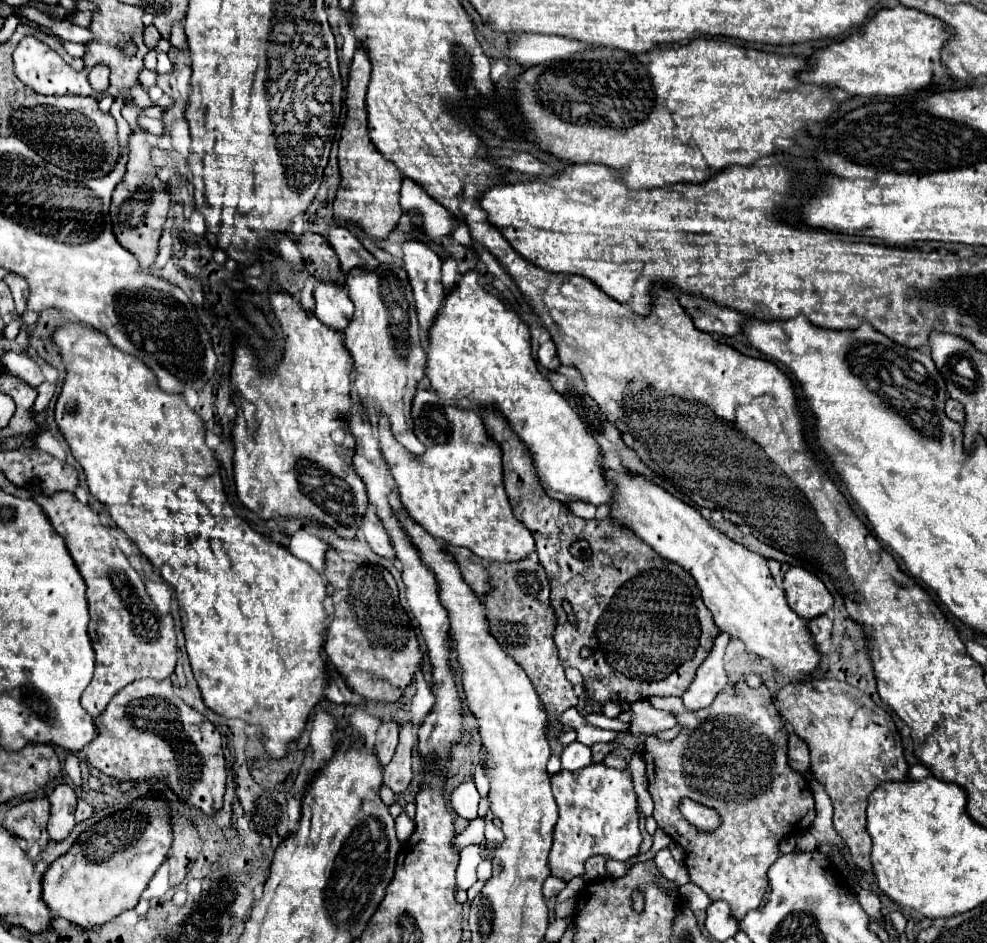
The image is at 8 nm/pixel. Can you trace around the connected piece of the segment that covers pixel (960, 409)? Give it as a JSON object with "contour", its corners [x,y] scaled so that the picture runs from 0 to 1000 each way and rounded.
{"contour":[[[960,422],[960,424],[958,424],[958,441],[960,441],[963,445],[967,445],[967,448],[977,450],[977,431],[975,431],[971,424]]]}

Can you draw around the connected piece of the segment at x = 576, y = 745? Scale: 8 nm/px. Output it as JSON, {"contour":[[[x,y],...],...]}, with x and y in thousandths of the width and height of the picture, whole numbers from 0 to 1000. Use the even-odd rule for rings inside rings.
{"contour":[[[582,785],[580,789],[575,789],[569,797],[569,814],[584,819],[588,814],[594,814],[600,810],[600,795],[594,789],[588,789],[586,785]]]}

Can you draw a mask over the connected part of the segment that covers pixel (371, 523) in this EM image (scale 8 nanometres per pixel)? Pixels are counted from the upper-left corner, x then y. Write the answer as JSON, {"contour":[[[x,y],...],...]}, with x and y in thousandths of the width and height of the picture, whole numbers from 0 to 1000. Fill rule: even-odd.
{"contour":[[[373,534],[373,539],[371,539],[369,551],[367,551],[367,571],[373,575],[373,579],[375,579],[381,587],[385,587],[385,590],[389,590],[389,592],[393,592],[393,594],[399,592],[399,583],[397,583],[395,571],[393,571],[391,562],[389,562],[385,549],[381,547],[379,537],[375,537],[375,534]]]}

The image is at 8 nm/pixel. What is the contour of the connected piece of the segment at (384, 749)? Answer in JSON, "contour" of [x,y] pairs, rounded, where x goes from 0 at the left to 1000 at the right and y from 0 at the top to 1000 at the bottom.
{"contour":[[[391,764],[383,772],[379,795],[381,795],[387,812],[391,812],[395,808],[395,804],[399,802],[399,795],[401,795],[401,789],[403,789],[403,772],[405,770],[399,764]]]}

